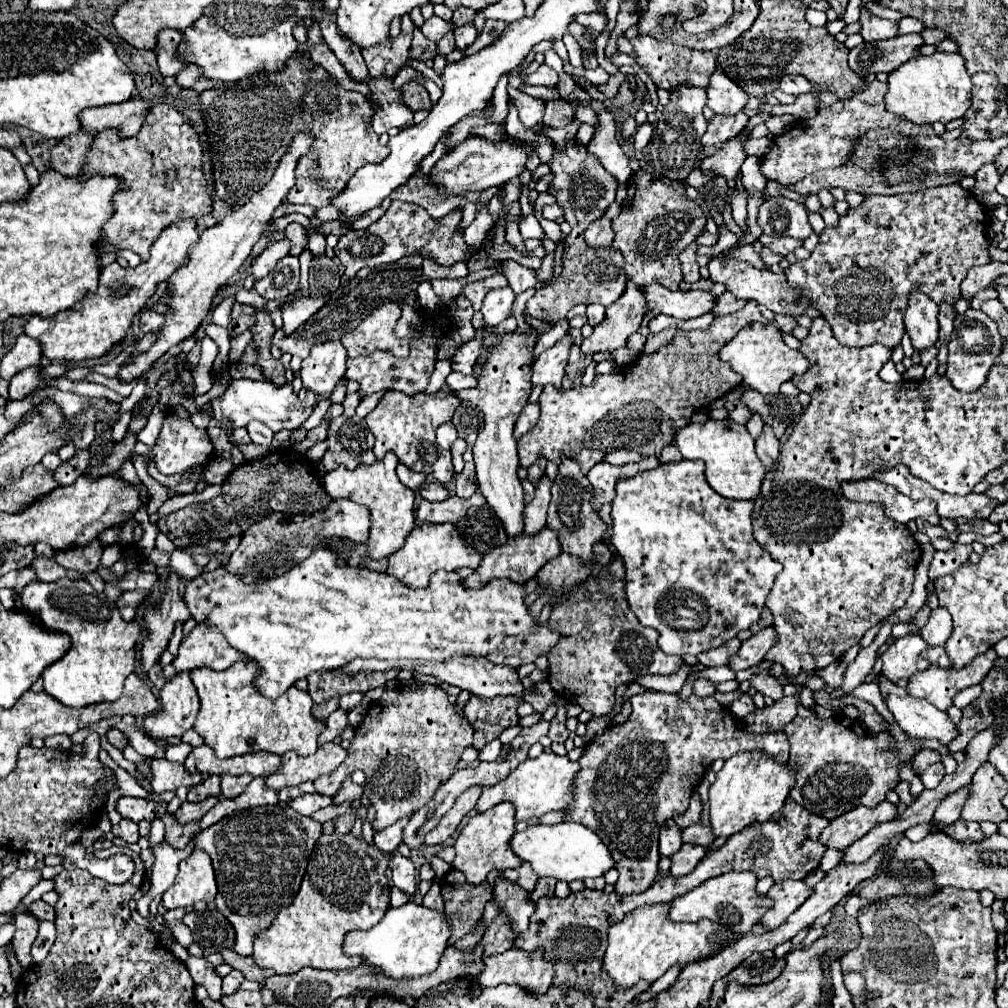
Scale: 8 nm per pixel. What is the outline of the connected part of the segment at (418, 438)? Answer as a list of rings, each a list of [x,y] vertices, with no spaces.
[[[443,384],[441,390],[435,394],[421,392],[417,396],[407,396],[407,394],[395,392],[395,390],[385,392],[385,396],[375,406],[375,410],[365,416],[365,422],[375,436],[375,446],[373,446],[375,456],[381,460],[385,456],[385,452],[391,450],[397,454],[399,462],[403,462],[411,470],[425,472],[431,478],[435,478],[437,482],[447,484],[455,476],[455,470],[453,470],[453,462],[451,462],[451,452],[441,450],[437,446],[435,430],[443,422],[453,418],[453,412],[459,404],[461,404],[459,398],[455,398],[455,392],[447,384]]]

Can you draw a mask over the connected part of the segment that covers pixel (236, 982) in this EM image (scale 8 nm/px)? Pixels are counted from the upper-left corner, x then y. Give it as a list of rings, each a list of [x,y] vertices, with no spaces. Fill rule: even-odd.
[[[231,970],[225,978],[223,978],[223,994],[233,994],[239,990],[239,986],[243,984],[243,974],[239,974],[239,970]]]

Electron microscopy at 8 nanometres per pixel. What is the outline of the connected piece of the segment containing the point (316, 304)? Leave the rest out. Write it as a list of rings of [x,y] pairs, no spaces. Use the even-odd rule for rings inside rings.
[[[297,298],[293,302],[287,302],[281,308],[283,314],[283,330],[285,334],[293,334],[303,322],[309,320],[329,298]]]

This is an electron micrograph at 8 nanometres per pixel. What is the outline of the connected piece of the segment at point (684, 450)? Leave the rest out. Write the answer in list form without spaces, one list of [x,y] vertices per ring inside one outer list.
[[[709,418],[707,422],[701,424],[687,424],[675,434],[675,446],[685,460],[699,458],[705,462],[707,482],[723,498],[733,500],[757,498],[767,468],[755,456],[755,440],[751,438],[751,434],[743,424],[737,424],[731,418],[727,420]]]

